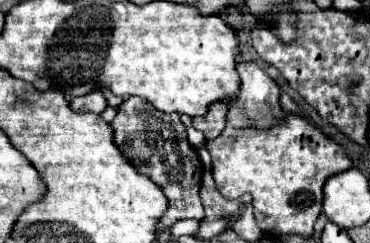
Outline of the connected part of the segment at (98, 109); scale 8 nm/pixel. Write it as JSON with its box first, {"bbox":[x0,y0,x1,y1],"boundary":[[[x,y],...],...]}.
{"bbox":[70,89,106,115],"boundary":[[[96,89],[96,91],[92,91],[92,93],[88,93],[88,95],[84,95],[84,97],[74,97],[72,101],[70,101],[70,107],[74,109],[74,111],[92,111],[92,113],[96,113],[96,115],[100,115],[104,109],[106,109],[106,99],[104,99],[104,95],[102,95],[102,91],[100,89]]]}

